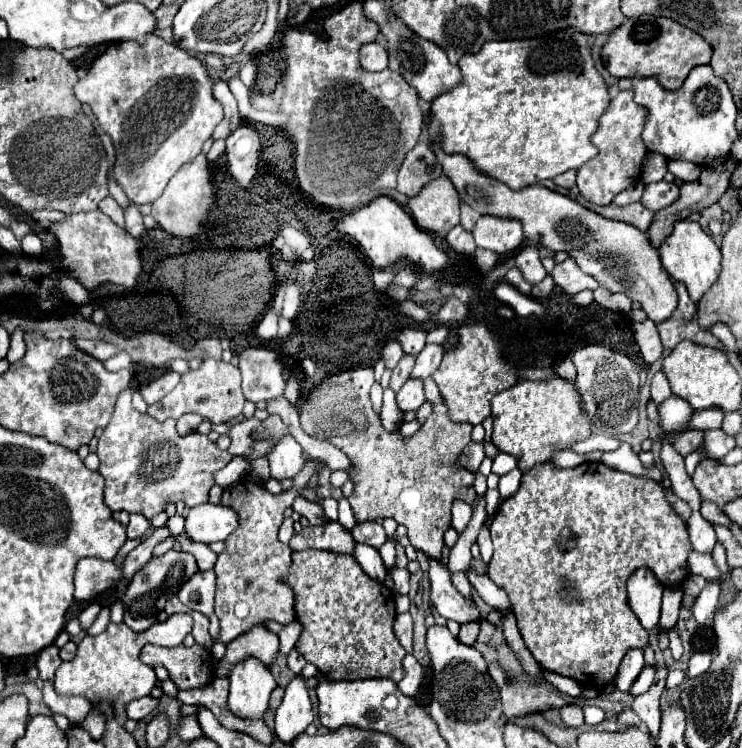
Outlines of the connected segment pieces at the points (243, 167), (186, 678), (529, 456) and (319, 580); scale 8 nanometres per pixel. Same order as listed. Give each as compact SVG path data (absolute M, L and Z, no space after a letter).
M242 124L226 138L226 156L230 176L242 186L250 188L256 174L256 164L260 156L262 140L252 126Z
M148 644L142 648L142 658L148 666L162 664L178 690L202 688L214 680L212 672L216 660L212 652L200 644L194 644L190 648L186 648L184 644L174 648Z
M556 378L548 382L522 380L514 388L504 390L492 398L492 444L518 460L522 472L530 470L538 462L550 460L556 452L572 448L578 440L590 436L590 422L580 410L578 392L574 384Z
M316 550L292 552L292 566L288 574L282 576L282 580L294 592L296 620L302 624L302 634L296 642L296 648L308 662L318 666L322 676L328 676L328 680L390 678L396 684L404 678L402 660L406 656L406 650L400 646L392 630L396 618L392 592L382 582L366 576L354 556Z

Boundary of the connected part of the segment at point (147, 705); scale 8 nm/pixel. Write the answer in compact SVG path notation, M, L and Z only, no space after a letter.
M142 696L142 698L138 698L138 700L128 702L128 706L126 706L126 716L132 718L132 720L142 720L142 718L148 716L156 706L158 706L158 700L156 700L156 698L152 698L152 696Z

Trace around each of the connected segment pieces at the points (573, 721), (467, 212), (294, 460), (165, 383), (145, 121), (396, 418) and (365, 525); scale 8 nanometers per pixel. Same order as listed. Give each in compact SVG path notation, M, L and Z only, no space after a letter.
M576 704L564 708L564 712L560 712L560 716L562 716L562 722L564 722L566 726L578 728L578 726L584 724L584 712L582 712L582 708L576 706Z
M462 202L462 220L460 220L460 224L462 224L462 228L464 230L472 230L474 228L474 224L476 224L476 220L480 218L480 214L476 212L476 210L472 210L468 204L464 204Z
M286 436L284 440L280 440L274 452L268 454L268 460L270 460L272 478L276 480L294 478L304 468L302 446L292 436Z
M166 372L164 376L160 376L158 380L150 382L148 386L144 386L140 390L142 398L148 402L148 404L156 404L158 400L162 400L176 384L180 382L180 374L178 372Z
M152 34L144 46L136 42L108 46L108 50L90 66L86 76L76 82L76 100L92 108L100 128L112 138L116 148L114 180L134 204L154 202L164 192L170 178L202 152L202 144L224 118L222 106L212 96L212 80L208 80L208 76L210 74L200 60Z
M390 388L384 390L384 404L382 404L380 418L382 418L382 426L388 432L398 430L402 424L402 412L396 408L396 394Z
M358 522L352 528L352 536L356 542L364 542L374 548L380 548L386 542L386 534L380 522Z

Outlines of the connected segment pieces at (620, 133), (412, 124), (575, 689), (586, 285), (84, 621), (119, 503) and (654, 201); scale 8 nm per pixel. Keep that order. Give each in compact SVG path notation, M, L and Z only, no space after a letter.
M632 90L618 92L618 96L612 98L608 104L604 116L598 120L598 130L592 134L592 144L598 148L598 156L588 160L584 166L576 172L576 184L580 194L592 202L592 204L610 204L616 194L620 194L624 188L636 184L640 178L640 168L646 156L646 148L642 142L642 130L644 130L644 108L640 108L632 100Z
M354 2L326 18L320 34L314 34L310 30L288 28L282 38L282 50L286 52L286 72L282 76L282 84L286 88L286 94L280 106L282 112L290 114L290 120L284 122L280 128L284 128L290 134L296 146L294 168L300 188L316 202L330 208L354 210L360 204L360 196L380 188L396 188L398 168L404 156L410 152L410 148L420 140L424 110L420 106L418 92L408 82L404 82L404 78L394 70L366 72L360 66L360 46L372 42L376 34L376 24L372 24L362 14L362 4Z
M544 672L544 680L550 682L550 684L552 684L556 690L560 690L562 694L572 696L572 698L576 698L576 696L582 692L582 686L580 686L576 680L566 678L566 676L560 676L560 674L554 674L554 672Z
M564 260L562 264L556 264L556 268L552 270L552 278L556 282L556 286L560 286L566 292L580 292L580 290L596 290L598 282L588 276L582 274L580 268L576 268L574 260Z
M90 604L88 608L84 608L82 612L80 612L80 616L78 616L78 620L80 620L80 626L82 626L82 630L86 630L94 620L96 620L96 616L98 616L98 612L100 612L100 606L98 604Z
M124 390L120 400L116 402L116 410L110 418L110 424L104 428L104 434L98 440L98 458L100 458L100 474L104 476L104 500L110 510L126 510L130 514L142 514L144 518L152 518L166 510L166 504L178 504L180 500L192 508L208 502L208 490L214 486L214 472L224 468L232 456L228 450L220 450L214 440L206 434L190 432L180 436L176 432L176 420L158 422L148 414L142 414L132 408L132 390Z
M654 182L654 184L648 184L644 194L642 194L642 204L652 210L652 212L658 212L666 206L670 206L672 202L676 202L680 196L678 192L678 186L674 182Z

